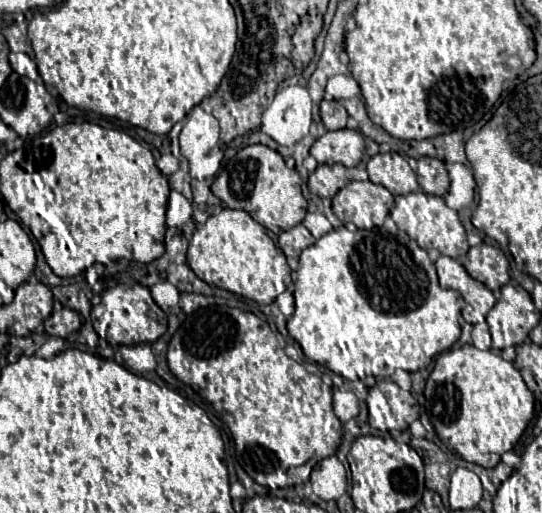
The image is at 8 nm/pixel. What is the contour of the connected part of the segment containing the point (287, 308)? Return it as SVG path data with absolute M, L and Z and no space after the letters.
M282 292L278 298L276 298L276 304L280 306L280 310L282 310L282 314L286 316L286 318L290 318L292 316L292 312L294 312L294 297L292 292Z

